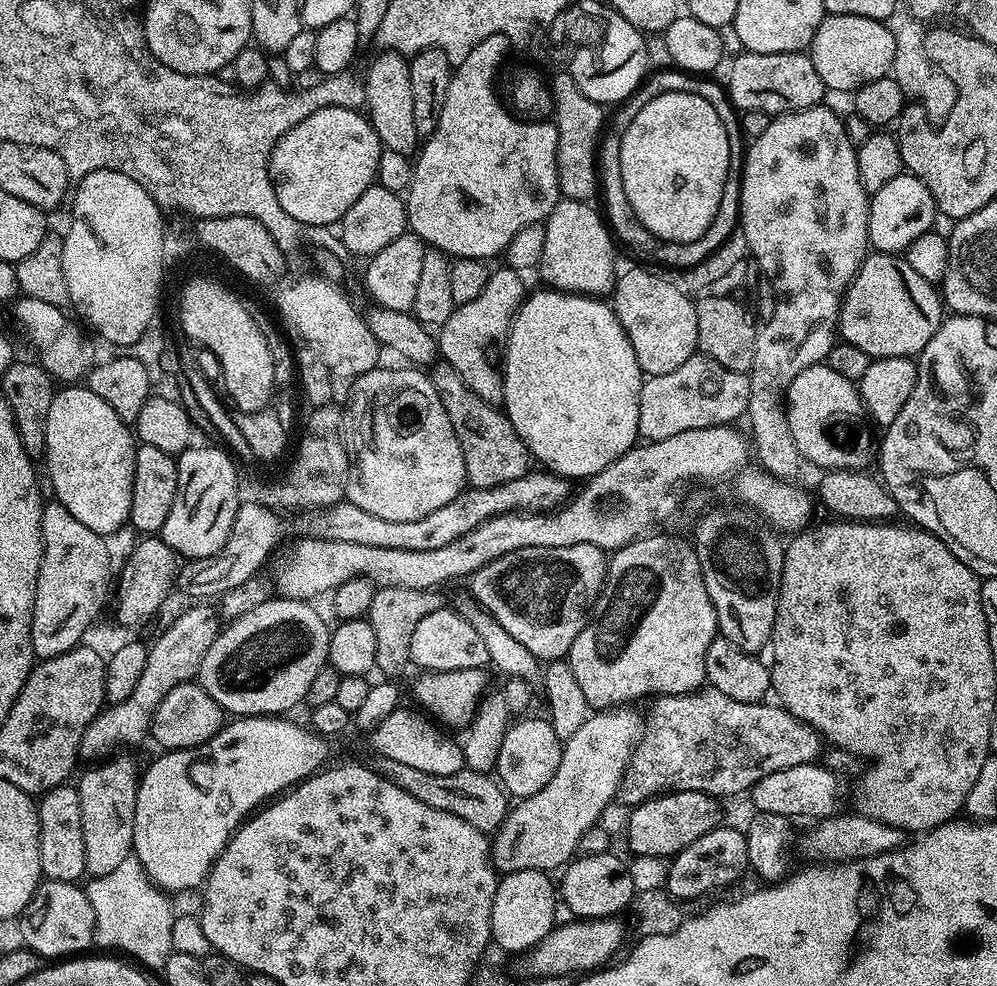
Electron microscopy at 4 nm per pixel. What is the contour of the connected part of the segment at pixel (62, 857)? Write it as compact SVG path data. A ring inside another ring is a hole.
M65 782L39 797L36 813L40 823L40 870L44 880L67 884L85 875L86 842L82 842L82 802L80 789Z

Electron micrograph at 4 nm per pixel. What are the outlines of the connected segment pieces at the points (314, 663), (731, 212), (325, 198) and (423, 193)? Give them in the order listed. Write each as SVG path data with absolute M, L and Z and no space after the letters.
M265 598L262 606L254 606L254 610L250 610L250 614L242 614L242 618L231 621L227 626L221 627L220 634L210 646L210 650L206 650L204 661L198 673L198 683L201 688L205 688L210 694L210 698L214 698L214 702L218 702L218 706L223 708L225 713L231 714L233 717L241 716L275 716L277 714L288 714L295 704L298 706L304 704L304 695L306 690L310 690L310 681L318 674L318 670L322 670L328 664L328 637L330 635L329 625L324 625L324 620L318 613L312 609L311 603L302 600L286 600L283 598Z
M608 134L600 137L596 154L596 166L598 169L598 184L602 189L602 196L604 192L604 208L602 207L602 212L606 217L609 229L614 233L615 239L621 245L623 245L622 243L629 244L630 247L637 248L640 252L645 252L650 259L657 260L660 264L665 264L668 270L689 268L698 262L702 262L711 252L718 250L718 246L722 246L722 242L726 242L726 238L730 238L732 231L739 225L740 187L744 180L726 180L722 186L722 202L718 202L718 214L714 218L714 222L710 222L710 226L706 230L706 234L702 234L702 238L685 244L659 240L654 234L650 234L650 230L646 230L646 226L642 226L642 222L638 222L638 218L634 214L634 206L630 206L630 198L626 198L626 190L619 182L614 182L614 140L611 140Z
M319 108L274 146L268 176L290 218L305 226L336 226L376 180L382 145L367 115L355 108Z
M490 34L490 38L482 38L482 42L466 54L463 62L455 65L436 131L423 141L414 160L412 184L406 193L408 228L425 245L441 248L452 258L488 262L491 256L499 257L518 230L547 220L562 198L556 169L558 130L555 123L545 119L541 124L512 124L512 120L500 112L500 104L492 100L492 72L497 72L506 41L503 34Z

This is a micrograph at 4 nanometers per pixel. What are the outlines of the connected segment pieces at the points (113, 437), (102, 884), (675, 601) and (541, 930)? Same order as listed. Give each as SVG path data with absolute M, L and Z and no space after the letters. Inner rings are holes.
M64 386L53 395L50 414L46 414L46 446L42 457L43 463L48 463L48 480L56 491L58 503L99 536L111 537L111 532L128 524L137 447L133 429L87 386Z
M136 855L128 856L126 862L110 870L110 874L87 882L86 891L96 923L95 943L104 947L101 949L115 950L131 958L145 969L163 969L168 956L174 951L172 935L176 932L176 920L172 917L169 893L152 881Z
M652 535L631 540L625 548L611 553L604 591L594 605L594 615L568 651L568 665L574 670L574 678L578 678L582 694L586 694L589 709L616 710L643 696L680 696L683 692L697 691L705 683L706 652L718 629L698 554L680 536Z
M518 870L517 872L505 872L496 881L496 893L494 894L494 906L492 907L492 938L491 943L496 944L504 952L516 952L524 954L536 947L546 934L550 934L557 923L556 905L558 903L558 888L551 880L551 875L542 870Z

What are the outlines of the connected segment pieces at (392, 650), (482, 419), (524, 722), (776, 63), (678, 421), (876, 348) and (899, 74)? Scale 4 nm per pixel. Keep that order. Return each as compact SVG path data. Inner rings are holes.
M402 586L389 588L376 588L374 598L370 602L367 619L370 626L374 626L374 658L376 659L375 671L381 672L381 677L396 678L404 667L410 664L410 637L418 627L418 622L426 618L434 610L445 607L446 600L440 597L436 590L410 590Z
M433 363L430 379L436 393L442 398L442 406L446 406L446 414L450 414L450 426L454 426L454 434L458 434L464 459L464 474L471 487L502 486L529 471L528 447L524 445L522 438L518 438L514 426L497 405L482 402L482 398L478 398L478 394L474 394L474 390L470 390L470 386L462 382L458 370L454 370L454 366L449 364Z
M520 718L509 723L506 738L502 738L502 750L498 750L498 762L494 769L505 793L512 798L538 794L538 790L542 790L542 786L546 786L546 782L554 778L564 753L562 741L558 738L558 734L554 734L552 725L547 719L528 719Z
M747 50L735 57L728 72L726 91L735 107L744 112L767 112L783 114L812 108L826 96L822 78L814 70L811 55L804 52L783 52L782 54L758 54Z
M697 354L686 358L670 374L649 376L641 383L638 398L638 430L645 441L665 440L682 430L702 430L719 424L735 425L750 402L750 382L743 372L726 370L714 358Z
M873 251L864 257L840 302L838 336L873 358L919 357L942 323L942 296L904 260L903 255Z
M897 10L887 20L890 34L894 34L894 62L891 75L902 86L909 101L917 100L925 116L933 122L943 122L954 109L957 90L954 82L928 60L923 49L923 38L926 31L925 21L912 16L907 10Z

